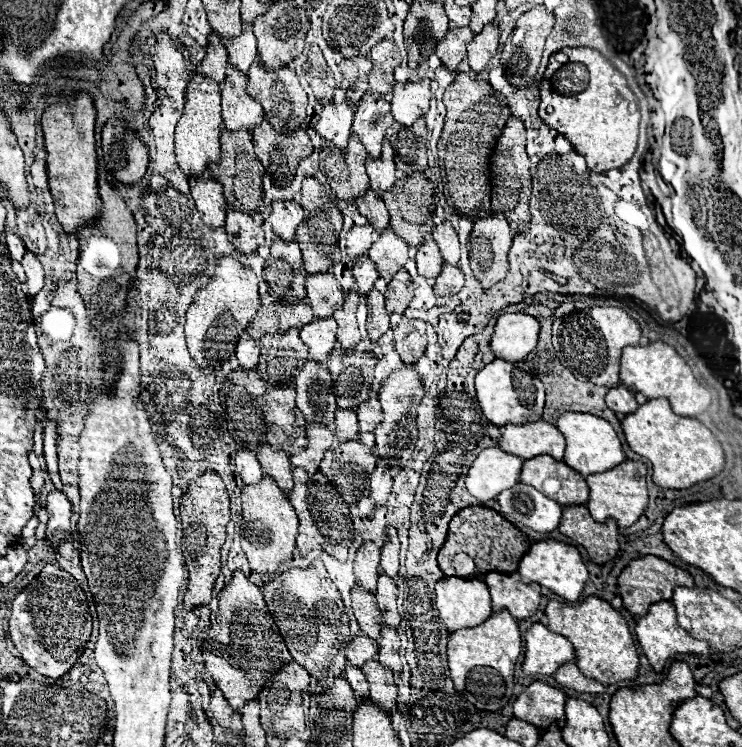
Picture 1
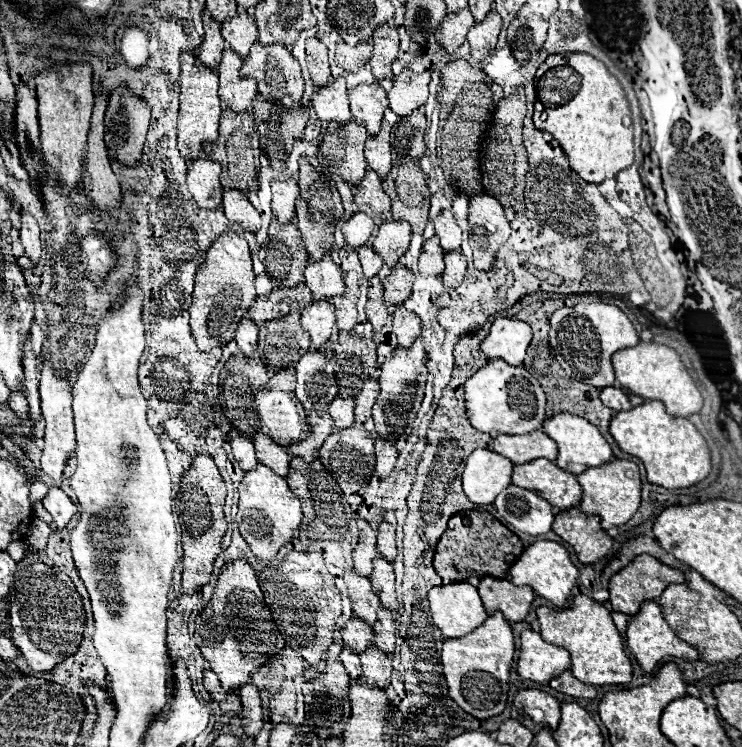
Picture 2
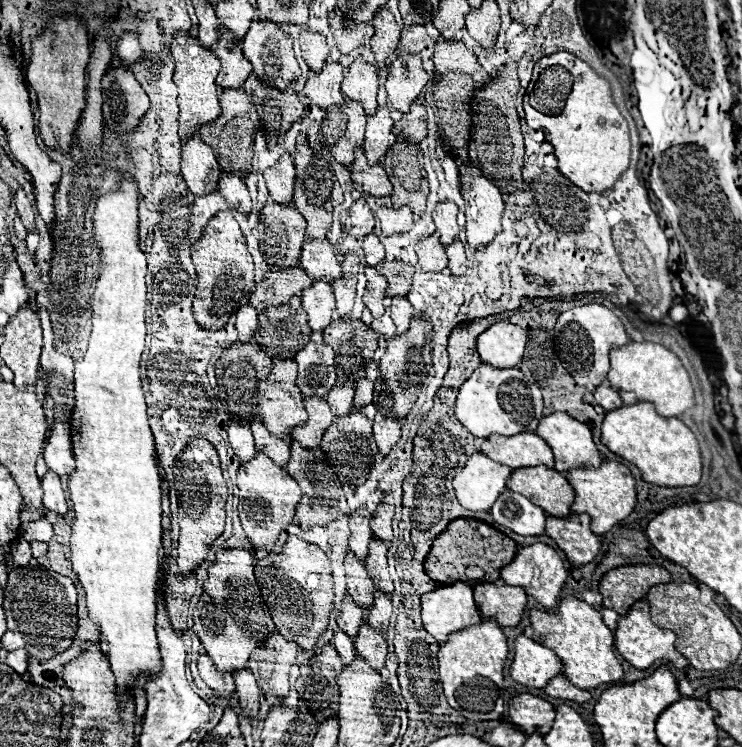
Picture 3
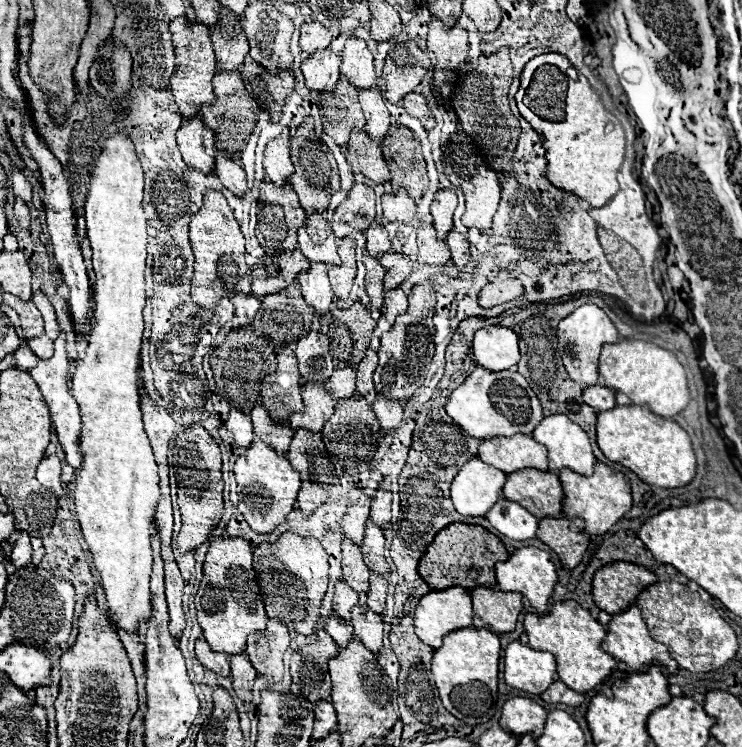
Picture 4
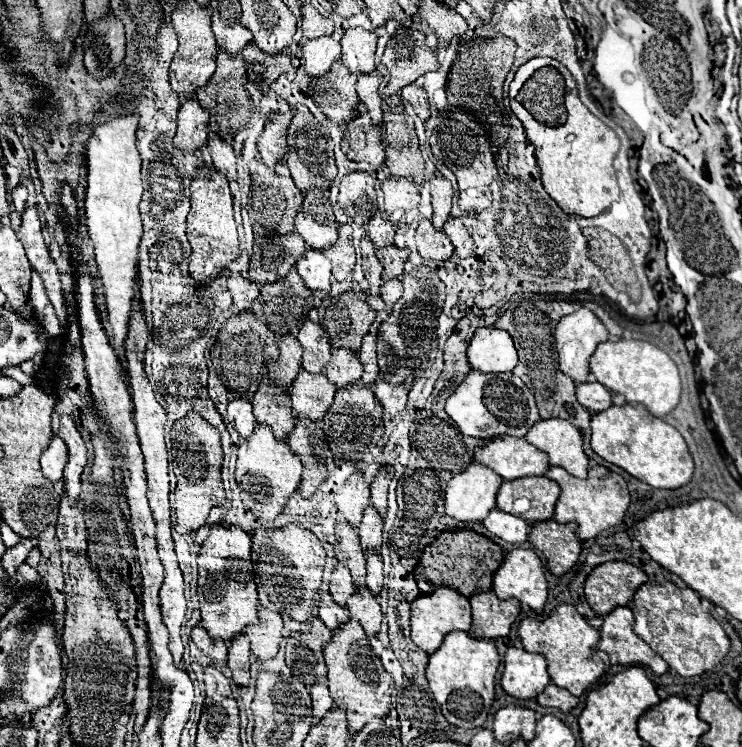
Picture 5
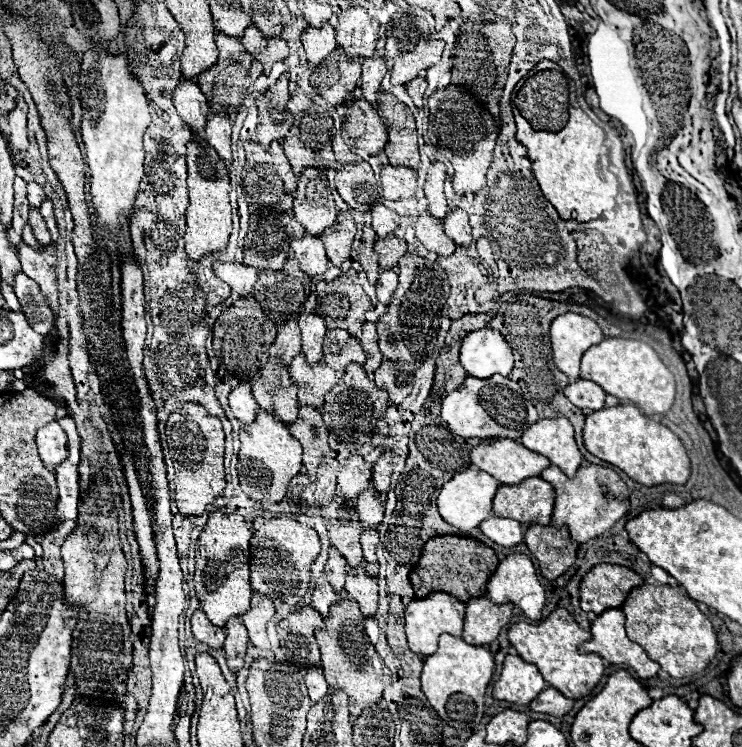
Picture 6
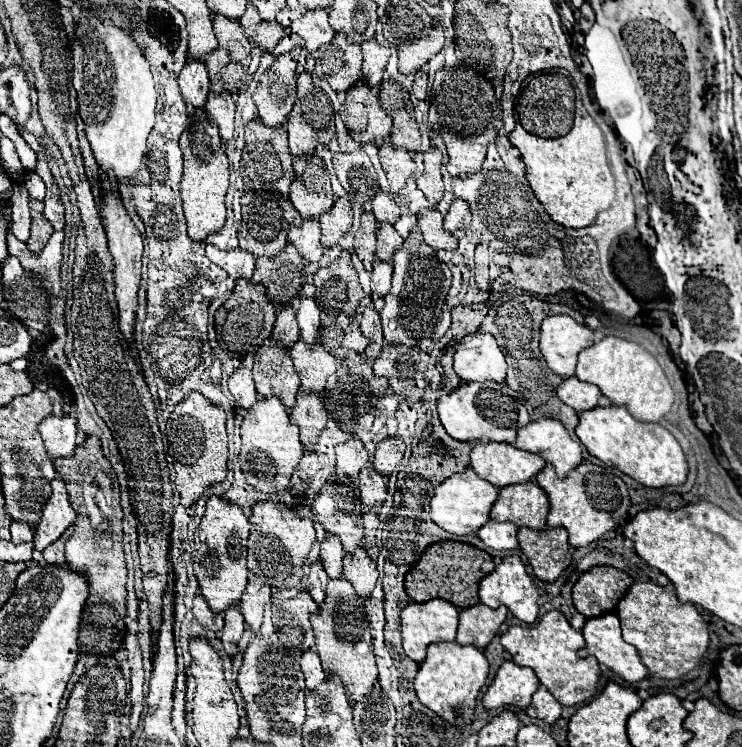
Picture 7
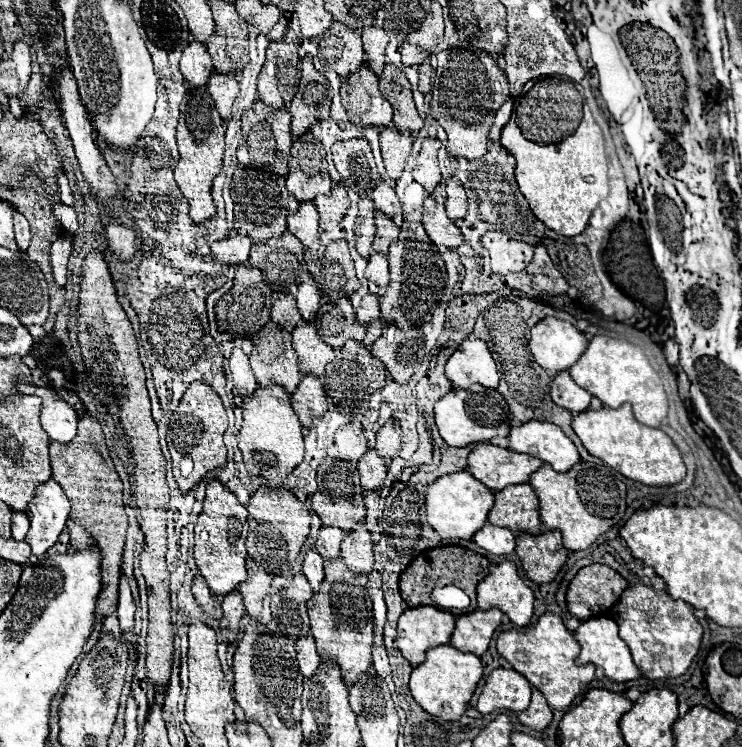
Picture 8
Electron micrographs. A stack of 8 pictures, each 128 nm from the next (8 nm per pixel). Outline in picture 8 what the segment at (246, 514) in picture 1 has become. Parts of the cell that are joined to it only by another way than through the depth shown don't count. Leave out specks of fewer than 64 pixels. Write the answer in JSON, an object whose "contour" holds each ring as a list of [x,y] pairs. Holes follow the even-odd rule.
{"contour":[[[282,386],[256,388],[252,396],[244,398],[242,410],[244,422],[238,432],[238,448],[242,452],[246,470],[252,476],[262,476],[272,482],[284,482],[304,460],[302,426],[290,406],[288,392]]]}

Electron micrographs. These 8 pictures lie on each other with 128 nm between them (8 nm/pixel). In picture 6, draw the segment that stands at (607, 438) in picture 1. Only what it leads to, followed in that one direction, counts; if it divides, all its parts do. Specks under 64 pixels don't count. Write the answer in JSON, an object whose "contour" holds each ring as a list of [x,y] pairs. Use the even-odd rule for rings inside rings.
{"contour":[[[542,418],[534,422],[522,434],[520,442],[532,452],[546,456],[570,478],[576,476],[584,462],[584,456],[574,440],[574,428],[566,418]]]}

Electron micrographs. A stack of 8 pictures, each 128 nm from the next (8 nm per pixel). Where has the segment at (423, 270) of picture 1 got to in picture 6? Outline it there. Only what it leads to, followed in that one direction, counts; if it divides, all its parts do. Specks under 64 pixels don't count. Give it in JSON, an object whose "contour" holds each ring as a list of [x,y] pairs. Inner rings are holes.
{"contour":[[[422,212],[416,220],[416,238],[422,242],[426,250],[436,252],[438,256],[450,256],[456,250],[452,238],[444,234],[442,222],[430,216],[430,212]]]}

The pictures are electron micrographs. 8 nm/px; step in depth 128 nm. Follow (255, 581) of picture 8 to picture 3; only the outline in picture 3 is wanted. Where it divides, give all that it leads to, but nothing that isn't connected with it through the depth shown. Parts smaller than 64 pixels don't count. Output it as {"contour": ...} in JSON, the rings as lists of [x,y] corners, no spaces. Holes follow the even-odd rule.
{"contour":[[[278,632],[268,636],[266,642],[256,652],[252,652],[252,656],[248,660],[248,668],[252,670],[252,674],[256,676],[260,688],[264,692],[274,694],[276,698],[286,698],[288,696],[288,692],[290,692],[290,668],[296,660],[296,652],[298,652],[298,646],[294,642],[284,640],[282,634],[278,634]],[[272,642],[278,642],[278,652],[280,652],[280,656],[278,656],[280,662],[278,664],[264,662],[266,658],[264,658],[262,648],[270,646]],[[282,652],[286,652],[286,656]]]}

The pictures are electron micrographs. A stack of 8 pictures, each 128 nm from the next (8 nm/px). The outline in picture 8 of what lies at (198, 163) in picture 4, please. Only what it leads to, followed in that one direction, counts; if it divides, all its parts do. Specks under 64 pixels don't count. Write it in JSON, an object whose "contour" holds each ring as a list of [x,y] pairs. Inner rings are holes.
{"contour":[[[190,38],[188,46],[182,52],[180,72],[190,88],[200,88],[208,84],[208,78],[212,74],[212,60],[206,50],[206,44]]]}

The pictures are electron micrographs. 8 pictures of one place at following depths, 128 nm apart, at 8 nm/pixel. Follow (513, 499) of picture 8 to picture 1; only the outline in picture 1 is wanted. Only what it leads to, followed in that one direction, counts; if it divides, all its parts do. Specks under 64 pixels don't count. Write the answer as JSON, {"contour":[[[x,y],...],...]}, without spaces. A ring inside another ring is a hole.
{"contour":[[[548,454],[526,460],[520,472],[520,482],[538,488],[538,491],[564,506],[584,504],[590,496],[586,478]]]}

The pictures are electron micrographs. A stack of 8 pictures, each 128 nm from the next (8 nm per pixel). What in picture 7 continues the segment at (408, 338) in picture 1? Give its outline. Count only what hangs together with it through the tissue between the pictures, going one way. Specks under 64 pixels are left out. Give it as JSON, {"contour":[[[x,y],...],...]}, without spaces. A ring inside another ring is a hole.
{"contour":[[[376,260],[372,270],[372,290],[380,296],[386,296],[390,284],[392,284],[392,266],[388,262]]]}

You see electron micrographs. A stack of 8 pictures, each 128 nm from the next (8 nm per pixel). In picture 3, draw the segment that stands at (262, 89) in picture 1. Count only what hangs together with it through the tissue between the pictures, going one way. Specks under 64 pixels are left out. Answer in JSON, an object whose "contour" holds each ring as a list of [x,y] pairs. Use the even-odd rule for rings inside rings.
{"contour":[[[260,20],[252,22],[252,28],[248,30],[248,36],[242,42],[242,52],[244,52],[244,58],[254,66],[254,74],[266,86],[286,90],[290,84],[294,84],[302,76],[302,70],[300,70],[294,50],[292,50],[290,34],[286,34],[282,28],[278,28],[270,22],[260,22]]]}

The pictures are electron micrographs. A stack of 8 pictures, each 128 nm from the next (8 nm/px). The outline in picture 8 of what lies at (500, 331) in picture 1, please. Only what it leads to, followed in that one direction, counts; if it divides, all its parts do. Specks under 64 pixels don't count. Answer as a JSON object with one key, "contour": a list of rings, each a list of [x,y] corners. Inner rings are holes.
{"contour":[[[464,340],[456,352],[446,362],[446,376],[454,388],[470,388],[472,384],[482,384],[486,388],[496,388],[500,382],[500,372],[484,340]]]}

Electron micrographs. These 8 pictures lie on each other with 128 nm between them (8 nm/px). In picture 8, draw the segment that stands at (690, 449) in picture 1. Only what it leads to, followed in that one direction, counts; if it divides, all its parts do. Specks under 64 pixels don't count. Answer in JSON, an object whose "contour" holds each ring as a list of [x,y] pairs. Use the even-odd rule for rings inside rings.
{"contour":[[[624,404],[620,408],[602,408],[602,410],[588,410],[580,412],[572,420],[572,428],[582,440],[584,448],[604,460],[608,466],[646,486],[672,486],[684,480],[686,466],[682,462],[680,450],[672,442],[668,434],[658,428],[650,428],[640,424],[630,406]]]}

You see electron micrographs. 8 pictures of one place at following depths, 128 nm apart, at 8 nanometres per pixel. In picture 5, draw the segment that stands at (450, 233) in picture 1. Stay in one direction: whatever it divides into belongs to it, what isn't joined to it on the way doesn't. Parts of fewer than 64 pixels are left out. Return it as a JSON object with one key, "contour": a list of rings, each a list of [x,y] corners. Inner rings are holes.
{"contour":[[[432,178],[430,180],[432,186],[432,208],[434,208],[434,216],[432,216],[432,224],[436,230],[442,230],[442,226],[446,224],[446,220],[450,218],[450,208],[452,208],[452,184],[446,178]]]}

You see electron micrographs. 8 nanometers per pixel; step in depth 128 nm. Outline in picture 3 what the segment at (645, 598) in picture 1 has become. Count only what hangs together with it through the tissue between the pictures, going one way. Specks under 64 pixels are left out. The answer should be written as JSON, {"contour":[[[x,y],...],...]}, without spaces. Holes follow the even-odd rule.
{"contour":[[[634,564],[614,568],[600,582],[600,594],[604,596],[602,604],[624,616],[628,614],[634,602],[648,596],[650,588],[664,582],[670,582],[670,574],[666,568],[660,566]]]}

